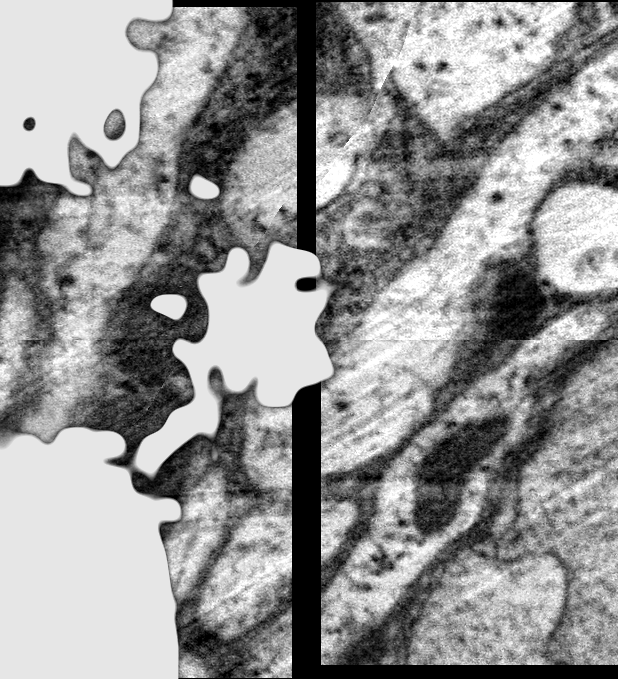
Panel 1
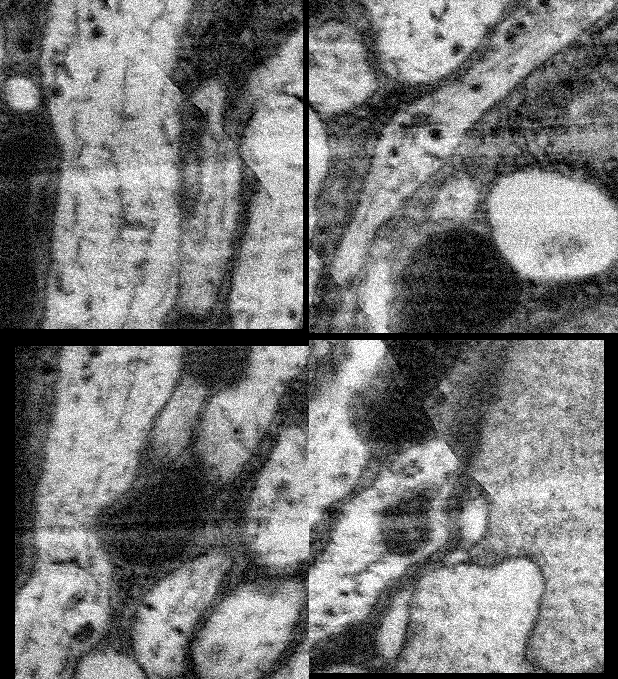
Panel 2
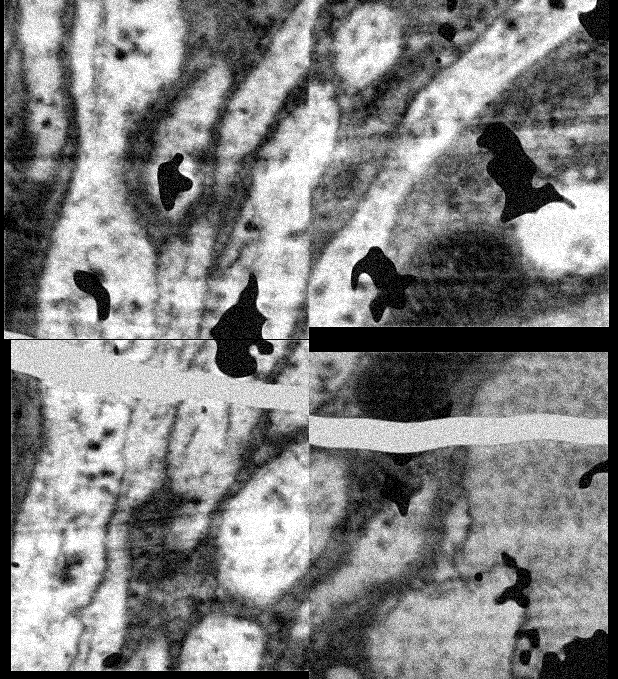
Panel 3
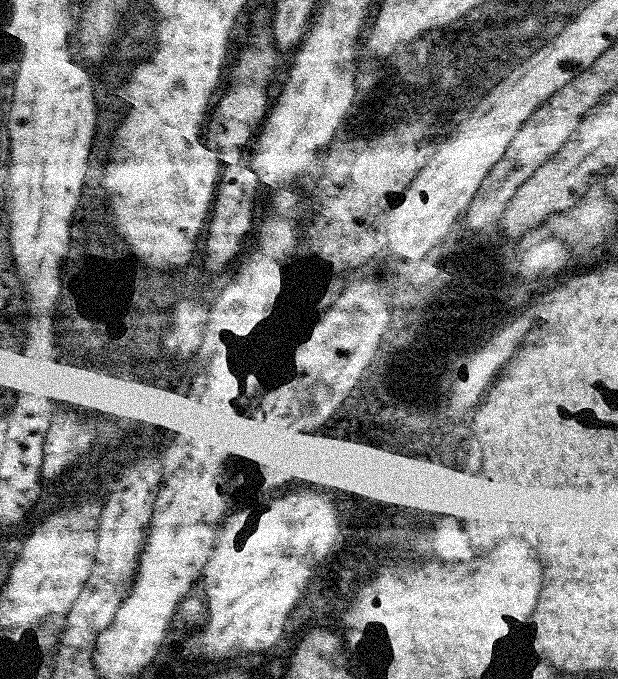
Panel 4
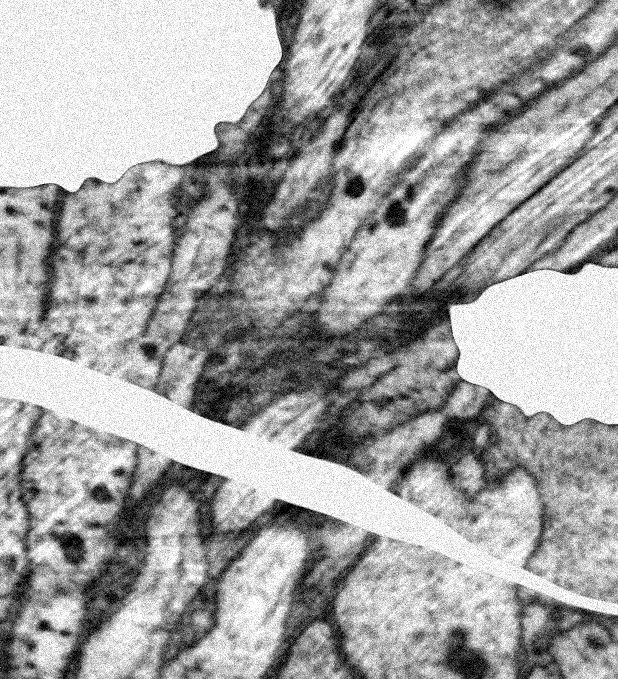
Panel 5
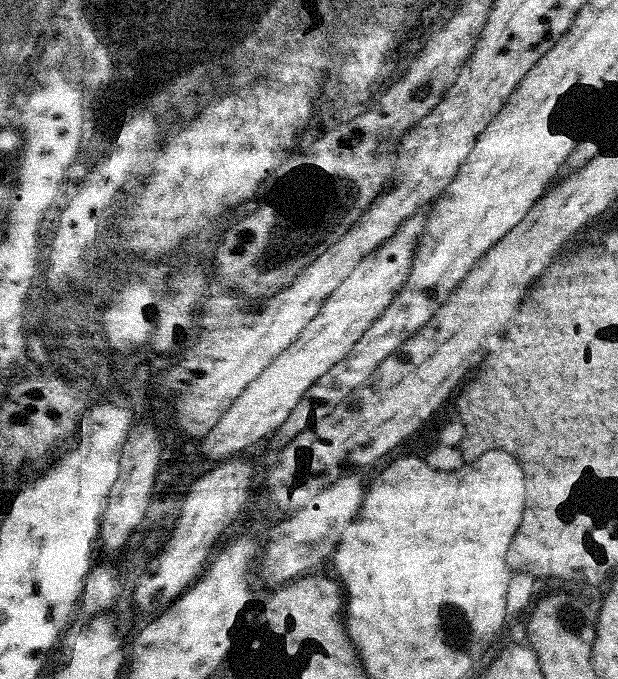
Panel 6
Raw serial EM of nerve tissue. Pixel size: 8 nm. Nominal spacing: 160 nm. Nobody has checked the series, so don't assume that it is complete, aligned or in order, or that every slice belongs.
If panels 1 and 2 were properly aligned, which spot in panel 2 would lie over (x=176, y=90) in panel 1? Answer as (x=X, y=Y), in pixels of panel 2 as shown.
(x=163, y=43)

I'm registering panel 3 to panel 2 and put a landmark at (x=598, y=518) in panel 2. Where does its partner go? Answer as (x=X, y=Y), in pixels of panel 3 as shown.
(x=599, y=567)

